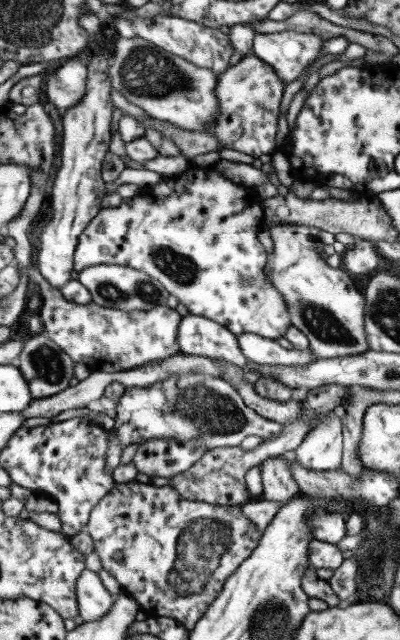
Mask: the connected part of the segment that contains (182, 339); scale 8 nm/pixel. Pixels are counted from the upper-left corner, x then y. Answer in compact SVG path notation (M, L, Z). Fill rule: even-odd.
M188 313L179 320L177 342L180 353L225 359L242 368L249 359L242 353L237 337L223 325L202 316Z

